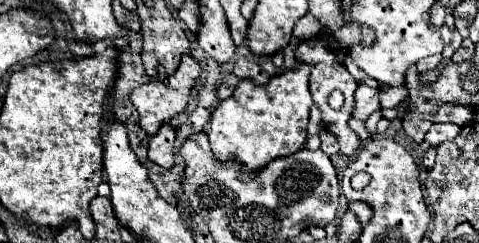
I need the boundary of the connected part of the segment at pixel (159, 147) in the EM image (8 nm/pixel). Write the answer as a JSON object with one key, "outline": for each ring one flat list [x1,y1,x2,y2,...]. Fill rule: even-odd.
{"outline":[[164,123,160,127,160,131,150,137,148,159,154,161,154,163,158,163,164,169,170,169,174,165,174,151,172,151,174,135,176,135,176,131,168,123]]}

